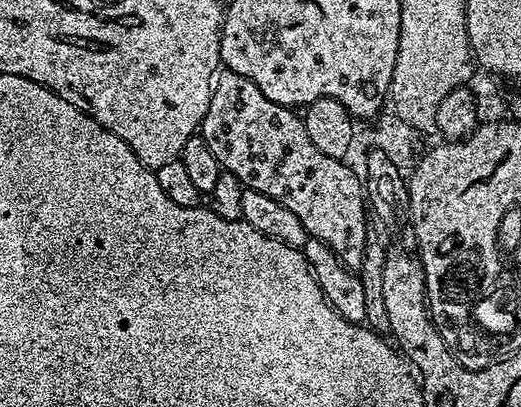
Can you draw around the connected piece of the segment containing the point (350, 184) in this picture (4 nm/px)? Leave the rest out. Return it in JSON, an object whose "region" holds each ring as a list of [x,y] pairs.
{"region":[[[222,68],[216,74],[213,82],[213,94],[211,95],[211,103],[207,107],[207,115],[203,119],[199,135],[207,143],[207,147],[211,147],[211,155],[215,155],[215,159],[220,163],[224,172],[235,175],[235,179],[241,181],[242,186],[247,189],[254,189],[263,195],[267,195],[271,199],[275,199],[279,203],[283,203],[283,207],[287,207],[297,216],[299,223],[303,223],[303,227],[311,237],[319,239],[323,243],[327,243],[327,247],[331,247],[331,251],[335,251],[335,255],[339,255],[339,259],[348,269],[360,270],[363,263],[363,255],[365,254],[365,242],[370,236],[369,229],[365,226],[365,213],[367,217],[367,198],[363,188],[362,178],[346,162],[340,157],[332,157],[331,155],[323,155],[323,151],[319,151],[319,147],[315,147],[315,143],[311,143],[311,138],[307,135],[307,127],[304,120],[300,116],[297,117],[292,108],[288,105],[280,105],[271,99],[267,99],[267,95],[263,95],[263,91],[259,91],[259,87],[255,87],[255,83],[251,83],[251,79],[243,79],[243,75],[235,75],[235,71]]]}

